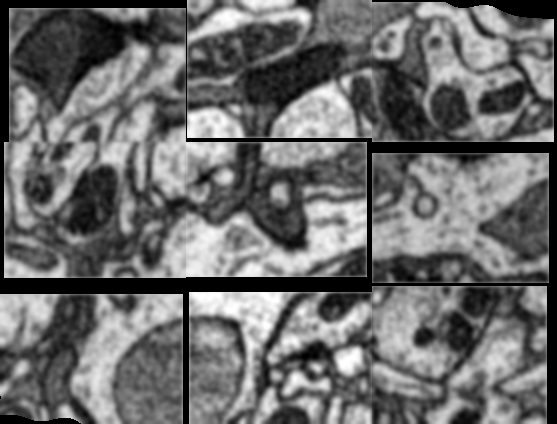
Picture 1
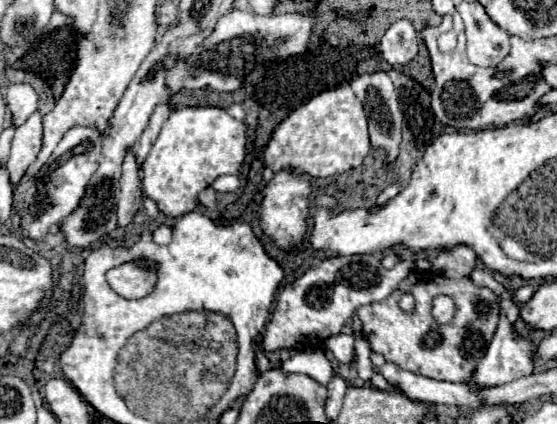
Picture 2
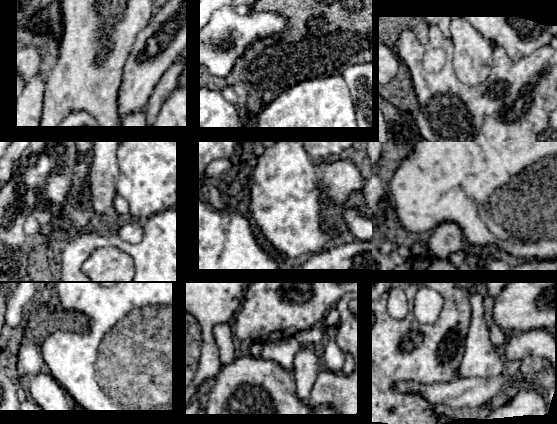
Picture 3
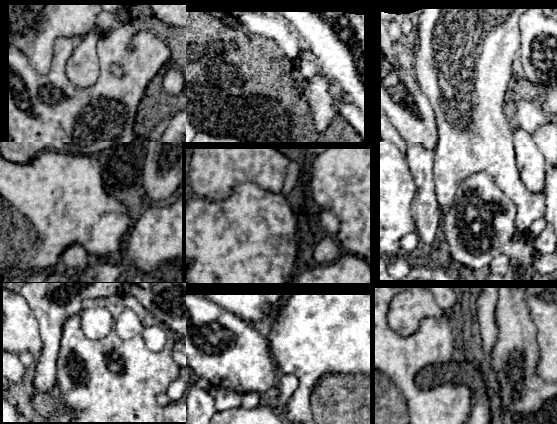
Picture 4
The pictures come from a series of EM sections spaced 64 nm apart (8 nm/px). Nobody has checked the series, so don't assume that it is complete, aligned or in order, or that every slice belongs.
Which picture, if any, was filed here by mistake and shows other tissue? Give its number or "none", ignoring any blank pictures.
none

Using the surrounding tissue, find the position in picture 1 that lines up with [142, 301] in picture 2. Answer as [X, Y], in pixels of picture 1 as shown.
[139, 314]

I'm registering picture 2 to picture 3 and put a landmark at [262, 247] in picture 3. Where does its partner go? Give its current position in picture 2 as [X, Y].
[261, 259]

